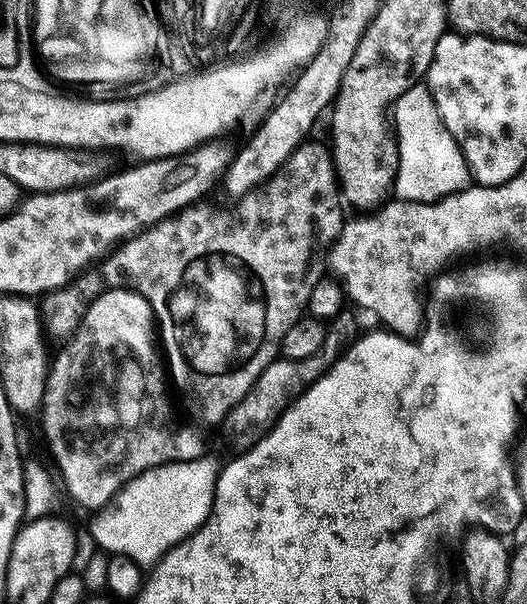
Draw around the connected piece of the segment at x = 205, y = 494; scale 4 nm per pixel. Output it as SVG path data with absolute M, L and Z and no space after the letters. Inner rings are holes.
M202 457L195 460L183 460L185 467L174 467L171 462L151 468L153 475L146 475L143 472L135 476L135 491L133 491L133 556L127 553L131 561L138 564L142 569L152 568L163 558L169 550L177 543L183 542L192 531L198 531L203 521L211 513L213 498L215 497L215 485L217 484L217 473L219 463L210 457Z

